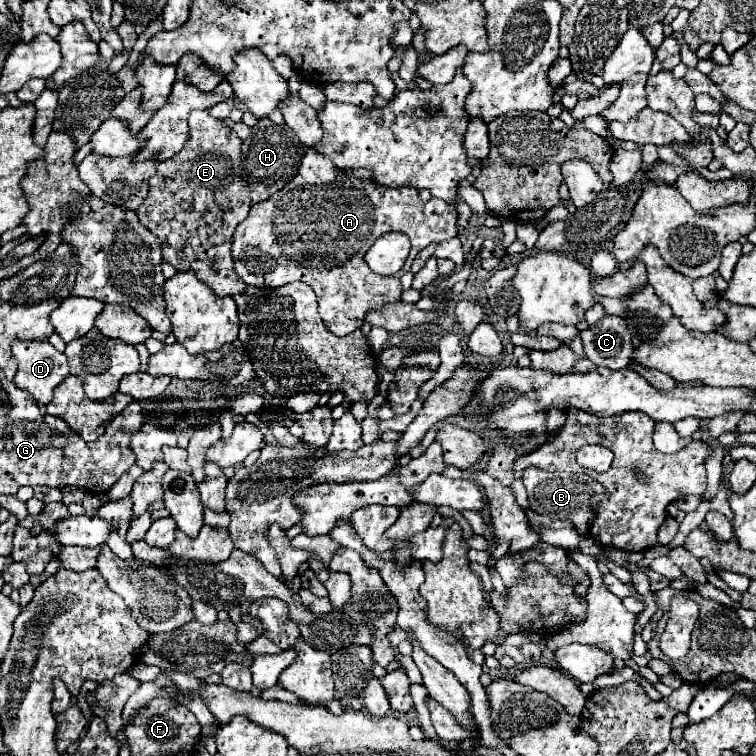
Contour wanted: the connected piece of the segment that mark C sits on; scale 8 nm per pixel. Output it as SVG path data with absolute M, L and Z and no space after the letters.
M603 316L581 332L581 340L587 358L595 366L621 370L631 362L631 334L625 328L625 320L619 316Z

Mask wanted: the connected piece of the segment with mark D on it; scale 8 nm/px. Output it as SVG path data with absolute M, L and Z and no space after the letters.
M47 340L15 342L13 356L19 364L15 384L25 390L39 406L53 398L53 388L69 376L67 356L55 350Z

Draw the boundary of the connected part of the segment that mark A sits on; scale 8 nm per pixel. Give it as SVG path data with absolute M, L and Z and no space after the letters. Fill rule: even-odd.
M307 148L301 160L301 166L295 178L289 180L281 190L277 190L269 200L253 204L249 216L235 228L233 234L233 262L235 272L245 284L251 286L267 286L275 288L287 282L301 280L309 284L319 302L319 314L323 324L335 336L345 336L363 324L363 316L371 308L381 308L387 302L401 300L401 282L399 278L409 270L413 258L419 250L429 246L431 242L443 242L457 234L457 212L449 208L443 200L431 198L429 202L421 202L417 188L387 188L379 186L373 180L357 180L343 176L329 160L325 160L315 148ZM385 232L403 232L411 240L411 252L407 256L405 268L401 268L393 276L381 276L369 270L365 262L365 252L375 242L375 238Z

